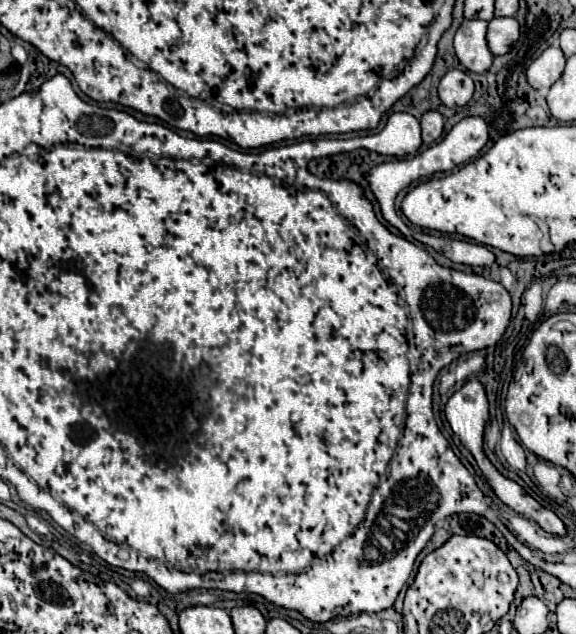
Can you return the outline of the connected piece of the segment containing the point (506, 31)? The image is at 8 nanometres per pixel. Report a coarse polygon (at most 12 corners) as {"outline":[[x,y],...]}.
{"outline":[[515,17],[491,19],[487,45],[505,55],[519,39]]}

